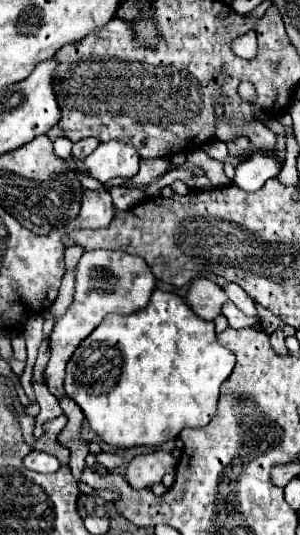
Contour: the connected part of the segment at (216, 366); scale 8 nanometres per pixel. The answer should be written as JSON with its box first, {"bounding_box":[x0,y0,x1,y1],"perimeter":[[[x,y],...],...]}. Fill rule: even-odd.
{"bounding_box":[64,290,234,446],"perimeter":[[[156,290],[150,304],[134,314],[108,314],[102,324],[80,342],[66,364],[64,390],[84,412],[90,428],[110,446],[160,446],[174,440],[186,426],[204,428],[216,414],[220,386],[234,370],[234,356],[216,342],[214,322],[198,318],[180,296]]]}

